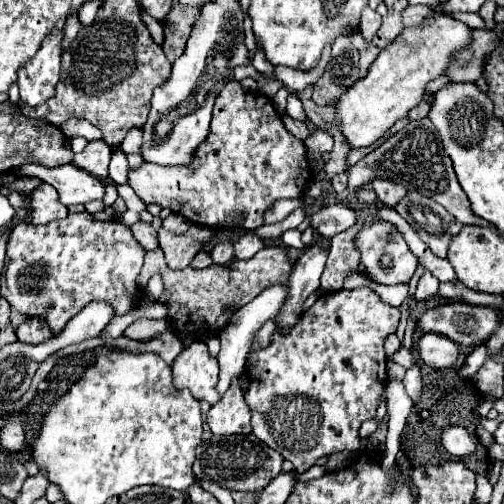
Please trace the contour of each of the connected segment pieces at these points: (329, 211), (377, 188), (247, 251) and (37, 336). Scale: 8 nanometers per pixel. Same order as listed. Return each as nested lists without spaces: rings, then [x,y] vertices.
[[[338,202],[334,206],[326,206],[322,210],[318,210],[312,216],[312,228],[316,228],[322,236],[332,238],[334,234],[340,234],[344,230],[348,230],[350,226],[354,226],[358,214],[354,208],[346,206],[344,202]]]
[[[376,178],[374,182],[372,182],[372,188],[374,188],[374,192],[378,194],[378,200],[384,204],[384,206],[388,206],[388,208],[394,208],[402,198],[406,198],[406,188],[404,186],[398,186],[396,182],[392,182],[392,180],[380,180],[380,178]]]
[[[244,236],[236,242],[234,246],[234,256],[237,260],[247,260],[252,258],[254,254],[264,246],[264,240],[258,236]]]
[[[28,318],[18,330],[16,330],[16,336],[20,342],[30,342],[30,344],[40,344],[40,342],[46,342],[52,338],[50,334],[50,328],[42,326],[44,322],[38,320],[38,318]]]

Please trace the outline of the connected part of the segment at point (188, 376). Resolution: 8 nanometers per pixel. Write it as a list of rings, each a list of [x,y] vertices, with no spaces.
[[[194,340],[176,356],[172,376],[178,390],[186,388],[194,398],[206,400],[208,404],[216,404],[220,400],[218,394],[214,394],[214,386],[218,382],[218,360],[210,356],[202,340]]]

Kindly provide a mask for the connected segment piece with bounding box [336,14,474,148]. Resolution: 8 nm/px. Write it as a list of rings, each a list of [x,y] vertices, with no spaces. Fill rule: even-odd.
[[[434,14],[430,16],[430,22],[426,22],[426,26],[422,26],[422,30],[410,30],[410,34],[400,34],[390,46],[386,46],[378,58],[374,60],[374,64],[370,66],[368,74],[364,78],[360,78],[352,88],[348,88],[348,92],[338,100],[336,112],[338,112],[338,124],[342,126],[342,132],[346,136],[346,140],[350,142],[352,148],[360,148],[360,146],[370,146],[374,144],[396,120],[404,118],[416,104],[422,102],[422,96],[426,92],[426,84],[436,80],[440,74],[444,74],[444,70],[454,62],[456,54],[462,52],[466,46],[470,46],[474,38],[474,30],[464,24],[462,20],[456,20],[448,14]]]

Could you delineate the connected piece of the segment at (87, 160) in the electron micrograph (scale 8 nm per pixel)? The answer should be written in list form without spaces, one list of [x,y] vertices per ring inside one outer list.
[[[92,140],[92,142],[88,142],[88,146],[80,154],[74,154],[72,162],[78,168],[104,180],[104,178],[108,178],[110,158],[112,158],[112,148],[102,140]]]

